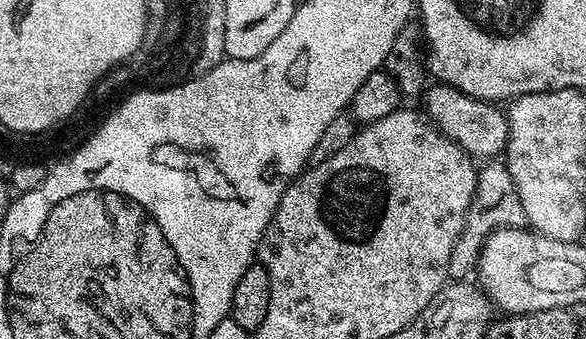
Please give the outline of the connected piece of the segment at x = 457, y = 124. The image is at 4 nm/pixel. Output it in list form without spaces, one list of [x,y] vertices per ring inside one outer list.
[[[434,82],[421,93],[420,101],[426,107],[424,116],[429,123],[433,124],[447,140],[458,144],[471,158],[494,158],[503,151],[506,146],[506,135],[509,134],[505,115],[497,112],[493,103],[476,100],[472,96],[465,96],[462,92],[448,87],[447,84]]]

